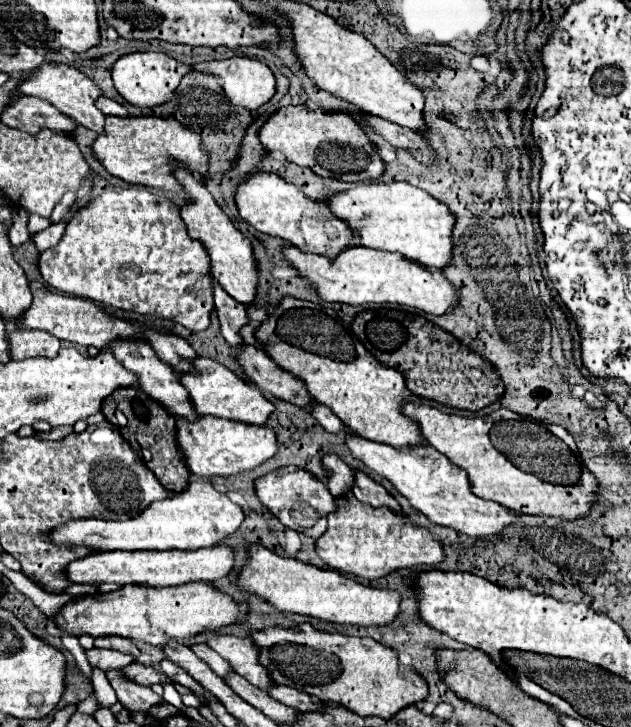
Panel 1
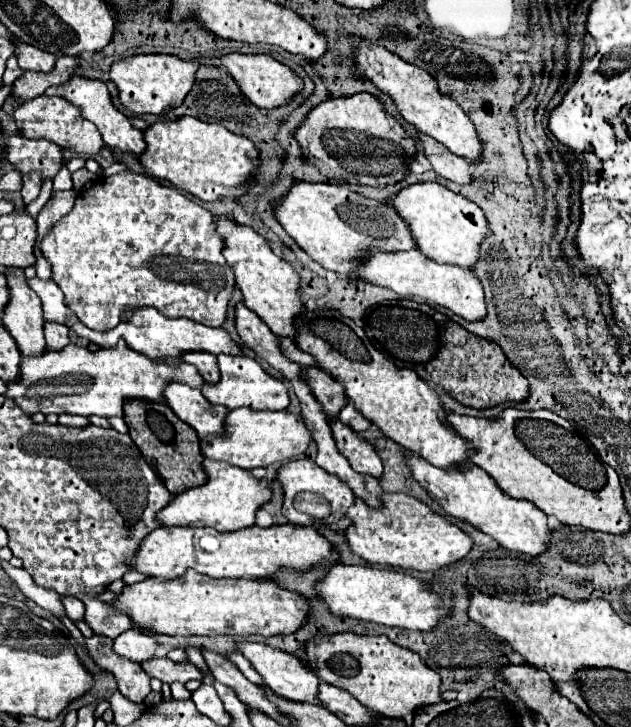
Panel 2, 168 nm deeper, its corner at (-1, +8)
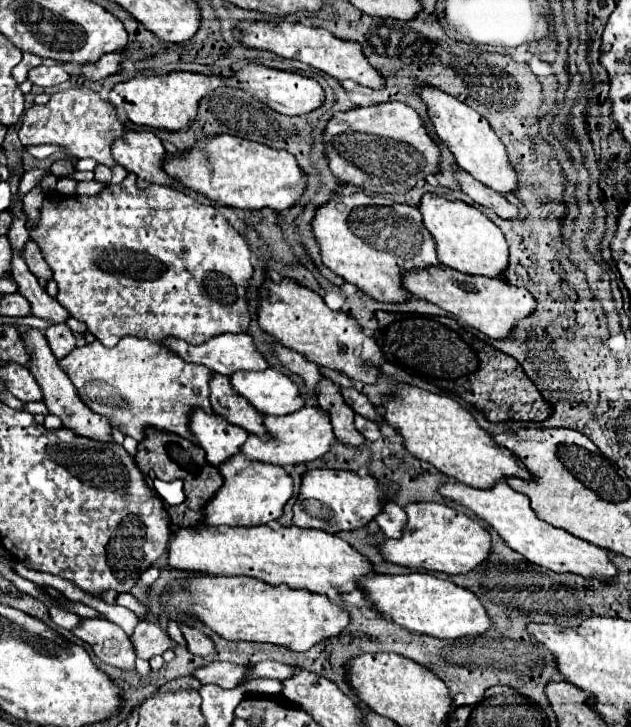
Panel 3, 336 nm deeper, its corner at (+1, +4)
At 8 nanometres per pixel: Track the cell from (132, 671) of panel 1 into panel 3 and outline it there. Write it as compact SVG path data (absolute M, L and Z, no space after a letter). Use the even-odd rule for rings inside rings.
M211 662L207 666L195 668L191 672L193 678L197 678L201 684L217 684L221 688L235 688L243 682L245 666L237 666L231 662Z

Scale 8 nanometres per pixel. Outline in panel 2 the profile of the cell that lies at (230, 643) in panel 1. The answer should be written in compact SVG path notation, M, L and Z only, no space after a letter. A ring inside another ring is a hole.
M257 642L239 644L239 650L253 664L253 668L263 676L263 680L267 682L267 686L273 690L275 696L291 700L291 702L309 702L309 704L321 706L321 700L319 700L319 678L299 658L295 658L293 654L275 650L275 648L267 646L267 644L257 644Z

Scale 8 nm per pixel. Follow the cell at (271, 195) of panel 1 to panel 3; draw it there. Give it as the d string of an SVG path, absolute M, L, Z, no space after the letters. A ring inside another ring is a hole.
M363 192L351 196L335 194L327 204L315 208L311 232L319 244L323 264L381 302L403 302L411 296L401 288L399 274L403 270L441 266L435 256L435 242L423 228L419 210L385 196L367 196Z

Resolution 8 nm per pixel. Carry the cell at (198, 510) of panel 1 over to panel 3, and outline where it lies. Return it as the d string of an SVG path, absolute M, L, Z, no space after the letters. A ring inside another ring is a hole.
M235 454L229 460L225 460L219 466L219 472L223 474L223 486L217 490L217 494L203 506L203 526L259 526L267 524L271 520L277 520L283 512L285 502L293 494L293 480L283 468L275 468L273 464L259 464L253 460L243 460L243 456Z

